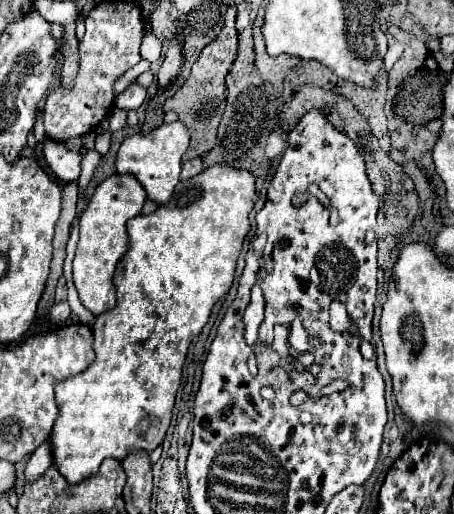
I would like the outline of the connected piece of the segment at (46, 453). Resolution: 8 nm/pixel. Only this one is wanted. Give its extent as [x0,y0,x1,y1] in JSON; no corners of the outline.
[24,440,52,482]

